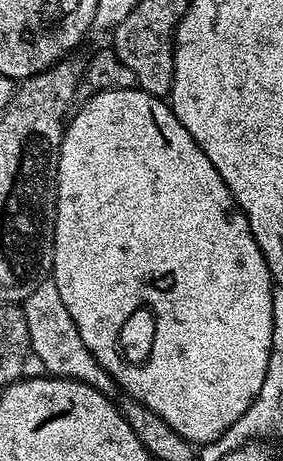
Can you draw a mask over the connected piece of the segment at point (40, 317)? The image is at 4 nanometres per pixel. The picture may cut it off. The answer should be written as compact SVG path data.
M47 278L21 305L24 318L28 322L28 338L30 339L30 351L44 362L47 373L59 376L65 380L84 382L92 386L92 390L100 390L109 400L117 401L120 389L114 383L114 379L107 374L96 362L94 355L84 346L84 338L80 338L80 330L76 330L76 322L72 322L72 314L64 306L60 298L60 290L56 290L53 279Z

